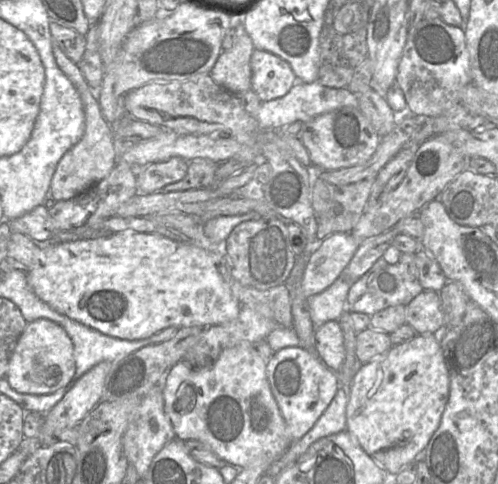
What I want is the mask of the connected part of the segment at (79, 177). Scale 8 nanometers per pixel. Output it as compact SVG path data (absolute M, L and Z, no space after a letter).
M55 42L53 54L59 68L77 89L85 114L85 131L82 138L62 156L51 180L49 199L61 201L76 197L105 178L116 165L118 157L111 125L103 117L97 96L91 92L78 64L71 61Z

